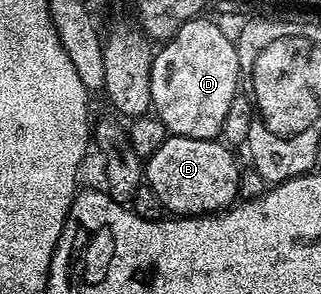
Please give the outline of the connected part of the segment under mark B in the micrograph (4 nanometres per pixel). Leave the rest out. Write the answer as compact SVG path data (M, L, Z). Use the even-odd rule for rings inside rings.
M169 136L146 161L146 183L169 214L178 217L201 217L203 213L218 213L233 204L238 197L241 166L223 140L190 139Z

